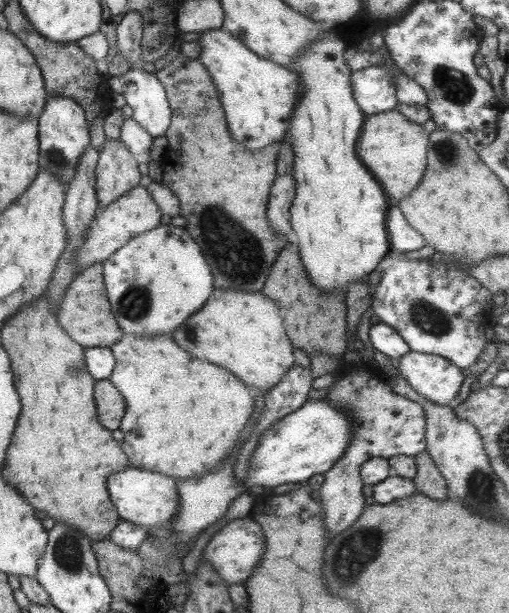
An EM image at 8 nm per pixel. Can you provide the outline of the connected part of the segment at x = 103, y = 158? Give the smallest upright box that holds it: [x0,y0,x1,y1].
[94,138,141,213]

